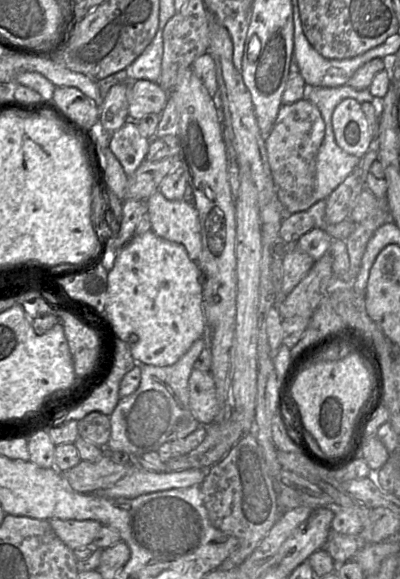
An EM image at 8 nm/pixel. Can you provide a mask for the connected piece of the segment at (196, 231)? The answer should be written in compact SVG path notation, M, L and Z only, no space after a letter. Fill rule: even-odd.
M157 190L147 200L151 230L159 237L183 245L189 258L197 262L202 251L201 225L198 211L194 205L181 200L168 200Z

